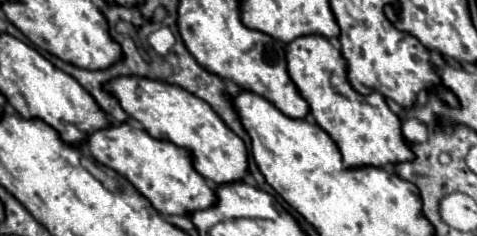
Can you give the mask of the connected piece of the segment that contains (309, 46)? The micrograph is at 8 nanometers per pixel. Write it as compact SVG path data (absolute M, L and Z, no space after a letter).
M301 35L285 45L287 71L297 85L301 97L309 103L311 115L337 143L343 167L383 167L385 163L401 163L413 159L407 141L401 135L399 117L387 107L385 97L377 91L359 95L347 81L345 59L335 45L323 35Z

